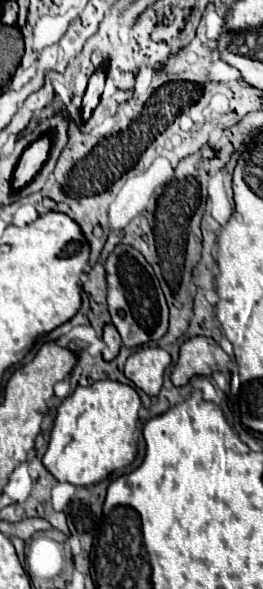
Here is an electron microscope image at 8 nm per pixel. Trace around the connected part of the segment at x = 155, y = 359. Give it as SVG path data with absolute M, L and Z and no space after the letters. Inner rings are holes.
M145 347L135 351L125 363L125 377L133 381L135 387L145 391L149 397L155 397L163 383L165 367L171 363L171 357L161 347Z

